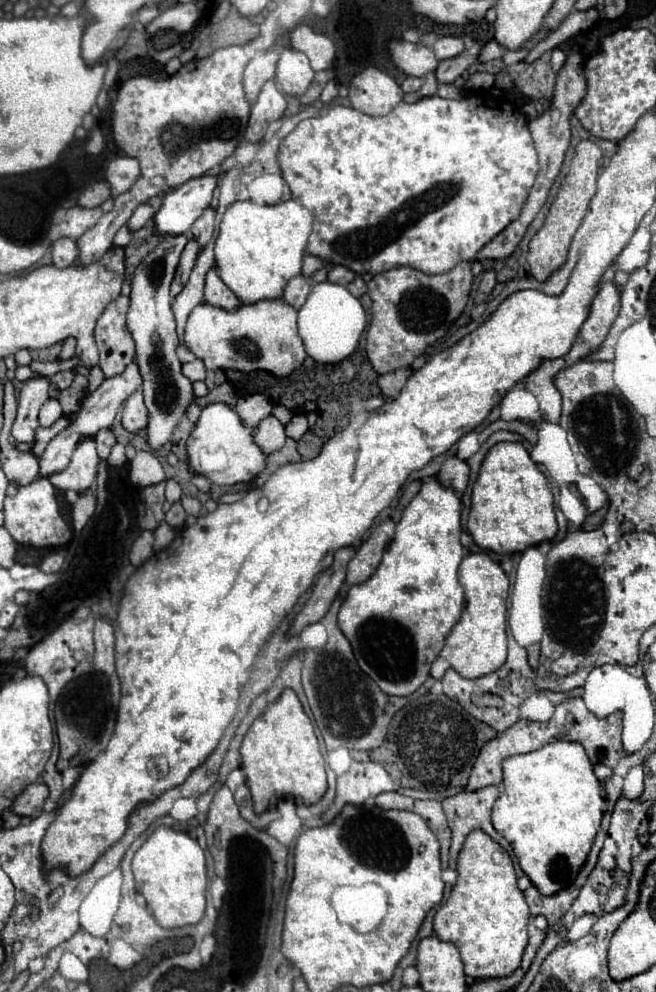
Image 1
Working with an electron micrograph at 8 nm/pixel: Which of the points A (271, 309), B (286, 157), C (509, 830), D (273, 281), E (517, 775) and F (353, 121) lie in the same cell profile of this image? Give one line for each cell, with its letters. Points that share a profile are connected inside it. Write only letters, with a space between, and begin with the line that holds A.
A
B F
C E
D

